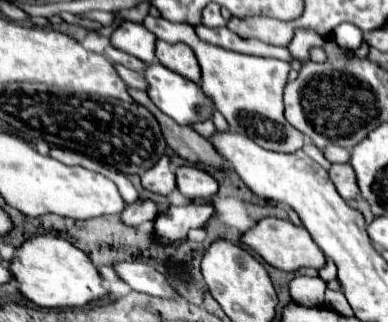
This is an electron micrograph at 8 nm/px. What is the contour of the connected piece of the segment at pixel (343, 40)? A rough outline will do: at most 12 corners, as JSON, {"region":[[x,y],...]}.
{"region":[[343,23],[333,31],[333,41],[355,49],[363,41],[359,27]]}

